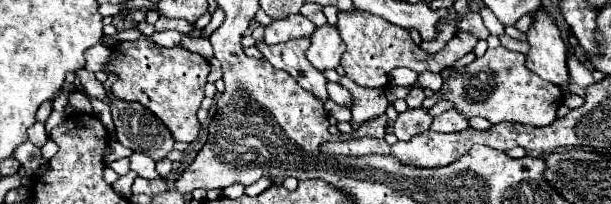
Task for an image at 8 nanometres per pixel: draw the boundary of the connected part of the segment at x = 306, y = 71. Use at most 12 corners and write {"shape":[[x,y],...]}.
{"shape":[[310,37],[256,49],[304,89],[328,99],[326,79],[308,63]]}

